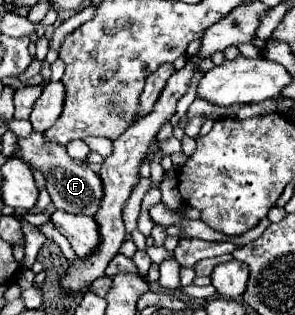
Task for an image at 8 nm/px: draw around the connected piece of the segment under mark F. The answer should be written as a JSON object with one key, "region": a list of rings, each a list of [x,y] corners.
{"region":[[[31,131],[29,137],[17,139],[17,157],[21,157],[27,165],[31,165],[33,169],[41,171],[45,177],[45,187],[55,203],[57,209],[75,213],[75,215],[95,215],[101,195],[103,195],[103,187],[101,187],[101,179],[97,173],[93,173],[85,161],[79,159],[71,159],[67,155],[67,149],[55,141],[47,141],[43,133],[39,131]]]}

